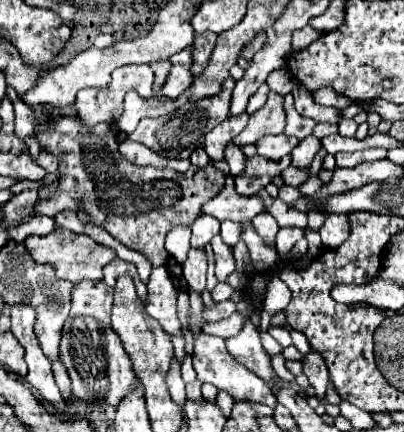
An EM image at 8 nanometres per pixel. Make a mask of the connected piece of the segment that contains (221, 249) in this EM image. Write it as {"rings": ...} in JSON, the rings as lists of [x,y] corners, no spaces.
{"rings":[[[215,235],[211,239],[211,247],[215,253],[215,277],[223,279],[229,277],[235,271],[235,259],[233,259],[233,251],[231,247],[227,247],[219,235]]]}

